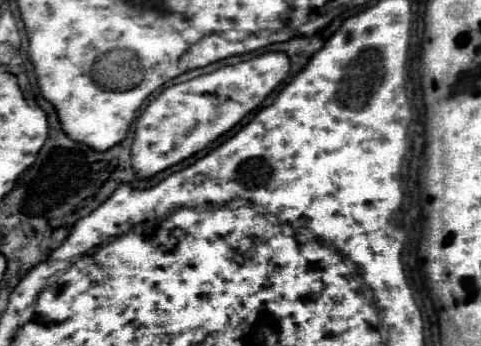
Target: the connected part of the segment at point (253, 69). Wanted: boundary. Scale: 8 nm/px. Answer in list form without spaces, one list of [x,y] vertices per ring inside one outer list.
[[[266,52],[236,66],[224,66],[182,84],[168,86],[136,120],[132,142],[132,166],[138,178],[150,178],[164,168],[200,152],[218,136],[236,126],[248,112],[288,76],[290,62],[284,52]]]

